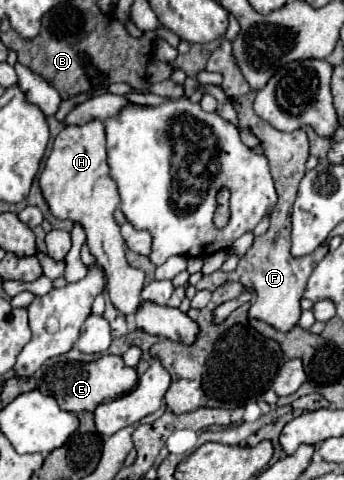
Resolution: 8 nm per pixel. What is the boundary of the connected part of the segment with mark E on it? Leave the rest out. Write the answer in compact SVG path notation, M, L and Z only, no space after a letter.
M102 356L100 360L82 364L82 362L56 362L52 366L46 368L38 390L42 394L50 394L56 398L58 406L62 410L68 412L94 412L94 408L104 402L106 398L114 398L114 396L122 396L124 392L132 390L132 386L136 386L138 382L138 374L134 368L126 366L124 360L120 356Z

